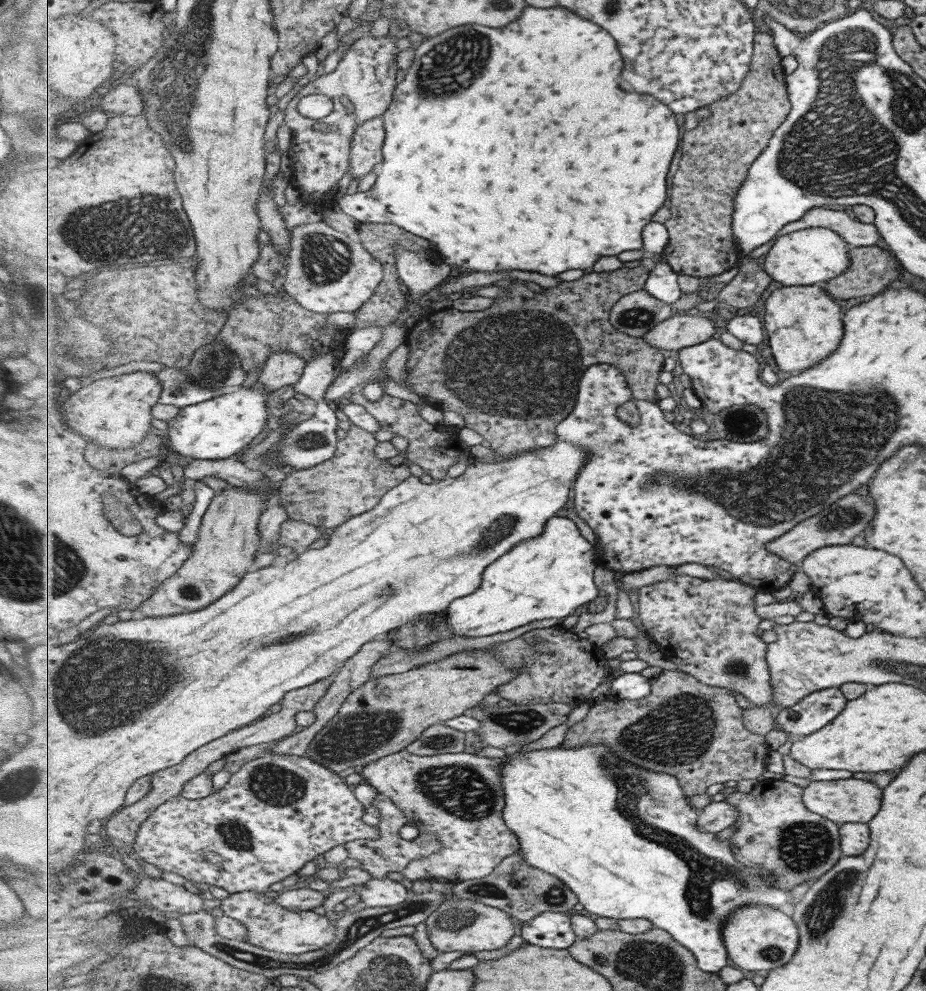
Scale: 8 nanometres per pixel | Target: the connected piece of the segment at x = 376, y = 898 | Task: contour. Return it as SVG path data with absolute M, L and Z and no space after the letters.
M373 879L361 886L360 900L367 907L398 906L408 899L407 888L395 880Z

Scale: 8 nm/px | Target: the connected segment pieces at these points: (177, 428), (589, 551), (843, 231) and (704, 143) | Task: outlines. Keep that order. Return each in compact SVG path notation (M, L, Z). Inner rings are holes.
M259 379L255 384L250 387L235 388L225 394L211 398L205 402L199 404L192 404L187 408L180 410L180 414L168 423L168 430L163 432L163 436L168 437L167 444L169 448L182 456L182 461L190 458L192 460L223 460L229 457L233 457L237 452L241 452L247 444L251 444L259 434L261 430L265 428L267 424L267 408L271 408L273 412L276 412L276 398L271 392L269 395L267 386Z
M560 514L549 520L541 537L523 541L521 545L501 556L497 562L493 562L485 570L483 584L473 594L455 600L445 610L447 614L445 622L459 637L479 638L479 636L491 636L521 628L525 624L531 624L533 620L545 620L545 618L562 620L575 608L589 604L597 598L599 588L593 582L595 568L597 568L596 547L587 538L583 538L583 534L579 532L577 524L571 518Z
M817 206L809 210L801 220L783 226L773 240L769 240L767 244L757 246L757 248L749 254L749 257L758 258L762 254L766 255L779 236L791 234L792 232L797 232L798 230L809 227L833 229L851 248L875 247L875 242L877 242L878 237L878 232L872 223L865 224L857 222L847 211L835 211Z
M766 32L756 34L755 54L749 74L745 76L741 88L715 102L707 108L711 110L709 118L701 120L695 130L686 131L682 136L682 155L679 168L673 177L670 189L671 217L665 222L670 241L664 250L666 262L680 274L697 277L719 276L735 267L741 258L741 249L735 245L733 231L733 212L736 208L736 196L743 186L749 170L755 160L763 155L776 130L789 118L792 111L789 99L788 78L784 68L784 58L776 45L776 37ZM683 202L699 202L697 210L689 210L687 220L683 214ZM689 218L695 218L689 226Z

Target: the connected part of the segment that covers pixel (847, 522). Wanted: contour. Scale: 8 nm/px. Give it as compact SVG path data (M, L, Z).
M859 494L845 495L839 502L830 504L829 508L825 508L825 512L817 512L817 515L810 516L797 524L792 531L781 536L781 539L774 541L773 544L769 544L767 548L791 563L801 564L805 560L805 556L818 548L850 544L853 538L867 530L873 516L875 516L875 506L871 502L863 500L863 496Z

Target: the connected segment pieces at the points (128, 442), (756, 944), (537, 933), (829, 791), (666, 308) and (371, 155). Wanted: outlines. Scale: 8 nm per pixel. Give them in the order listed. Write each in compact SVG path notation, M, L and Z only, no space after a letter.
M135 371L106 377L72 387L59 403L59 412L73 430L105 449L133 448L154 430L152 411L160 402L162 390L163 384L155 372Z
M745 904L725 922L723 939L735 966L745 971L759 972L785 966L799 950L801 937L800 928L790 912L765 904Z
M553 911L543 912L529 922L522 922L520 936L535 946L559 950L571 948L578 938L571 914Z
M829 780L829 782L809 782L804 789L806 808L841 826L846 823L868 824L879 811L882 789L865 780Z
M644 289L615 304L609 318L622 334L639 338L649 335L661 322L673 316L671 304L658 300Z
M377 117L367 120L355 131L353 137L353 151L351 151L352 178L363 178L369 172L376 172L383 162L383 144L385 144L385 124L383 118Z

